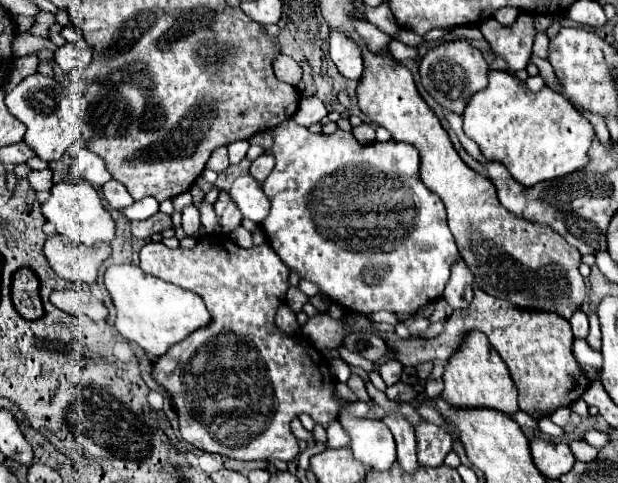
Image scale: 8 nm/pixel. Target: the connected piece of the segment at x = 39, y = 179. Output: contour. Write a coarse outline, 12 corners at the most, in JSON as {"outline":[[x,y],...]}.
{"outline":[[33,170],[27,176],[33,190],[51,190],[51,170]]}

